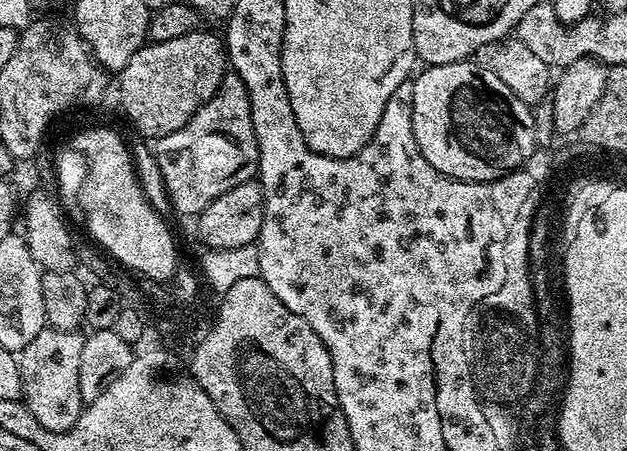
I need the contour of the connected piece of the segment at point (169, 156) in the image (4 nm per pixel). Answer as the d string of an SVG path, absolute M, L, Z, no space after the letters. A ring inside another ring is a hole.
M234 73L224 75L219 92L204 107L197 109L197 113L184 127L154 140L153 147L155 163L159 166L160 177L163 178L163 187L167 190L172 205L183 215L198 216L214 199L221 197L221 193L229 193L229 189L237 185L252 182L259 170L259 146L253 133L249 93L241 77Z

